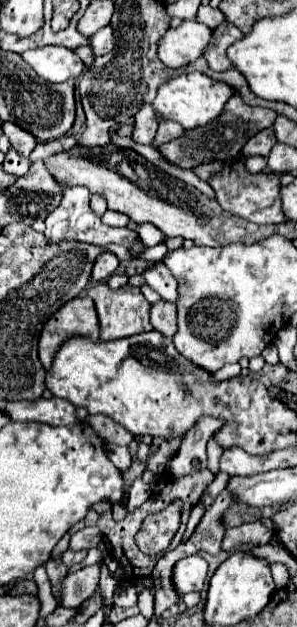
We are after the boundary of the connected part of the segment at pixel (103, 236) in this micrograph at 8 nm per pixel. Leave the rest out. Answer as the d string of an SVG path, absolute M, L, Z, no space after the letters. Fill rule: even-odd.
M72 187L64 193L64 201L60 203L58 209L54 209L54 213L48 215L48 229L44 233L46 241L48 243L60 243L60 241L80 241L80 243L90 243L90 245L98 245L98 247L104 247L104 245L110 245L110 243L116 243L116 245L124 245L128 249L132 249L134 255L140 253L140 249L144 247L142 239L132 231L132 229L112 229L108 225L104 225L100 221L100 217L96 213L92 213L90 205L88 205L88 199L90 193L86 187Z

